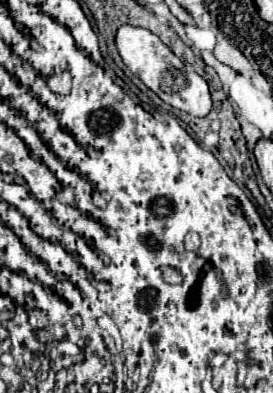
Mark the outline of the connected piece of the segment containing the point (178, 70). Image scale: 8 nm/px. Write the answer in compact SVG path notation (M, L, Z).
M121 25L115 35L115 45L131 73L137 75L167 105L195 117L205 117L211 111L211 95L207 83L191 67L185 67L185 63L179 57L175 57L173 51L157 35L149 33L143 27Z

